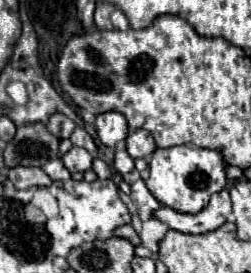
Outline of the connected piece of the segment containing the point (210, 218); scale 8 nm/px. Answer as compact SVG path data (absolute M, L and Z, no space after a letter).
M223 189L217 195L213 195L209 205L201 209L199 213L189 215L189 213L179 213L169 207L161 207L155 217L167 223L175 231L201 235L201 233L215 231L217 227L221 227L223 223L231 219L231 199L229 199L229 193Z

